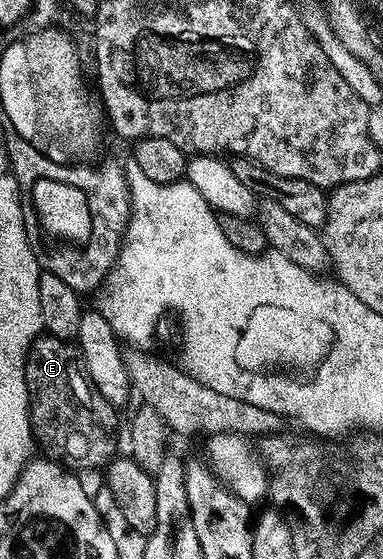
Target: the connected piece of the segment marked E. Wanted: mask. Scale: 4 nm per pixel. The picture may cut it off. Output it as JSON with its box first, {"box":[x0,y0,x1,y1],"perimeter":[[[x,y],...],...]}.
{"box":[26,334,115,470],"perimeter":[[[43,334],[30,345],[30,353],[26,356],[26,385],[28,386],[28,394],[30,395],[30,430],[34,433],[34,439],[39,449],[43,448],[45,455],[51,460],[58,461],[59,464],[71,469],[79,470],[78,468],[98,468],[109,465],[110,461],[115,459],[114,440],[108,433],[102,429],[102,424],[98,421],[98,416],[94,413],[94,400],[96,401],[96,393],[91,385],[89,376],[84,371],[82,363],[82,350],[77,343],[71,342],[69,339]]]}

